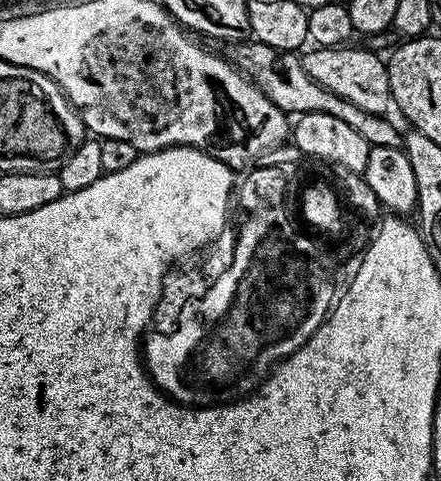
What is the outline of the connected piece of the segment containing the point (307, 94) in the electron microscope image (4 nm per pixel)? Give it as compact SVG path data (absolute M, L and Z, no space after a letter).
M238 42L228 53L228 59L243 76L250 79L256 87L263 92L274 105L287 114L301 114L303 112L319 112L320 114L332 114L332 118L340 118L340 122L348 122L352 130L360 133L371 144L392 146L399 148L403 145L404 138L401 131L383 115L373 115L368 110L348 102L348 98L340 98L340 94L332 94L320 82L316 82L304 70L302 56L298 52L281 52L272 46L264 46L257 42Z

